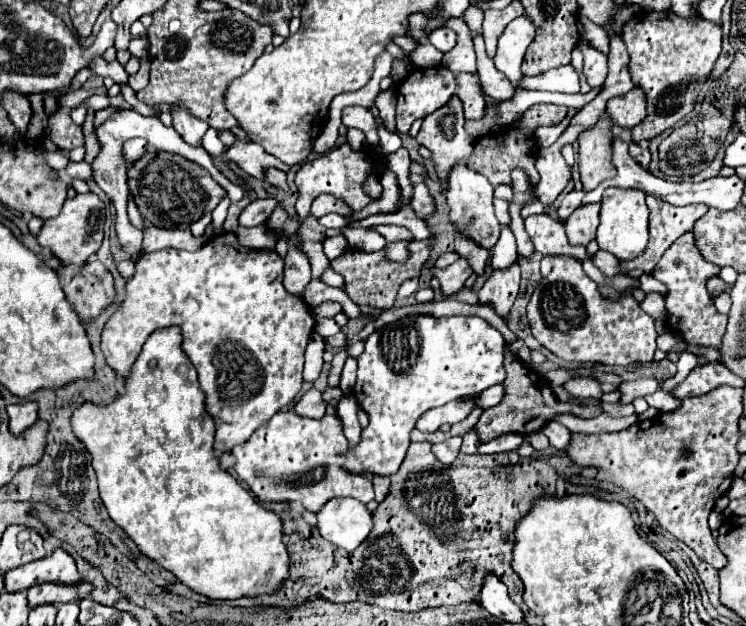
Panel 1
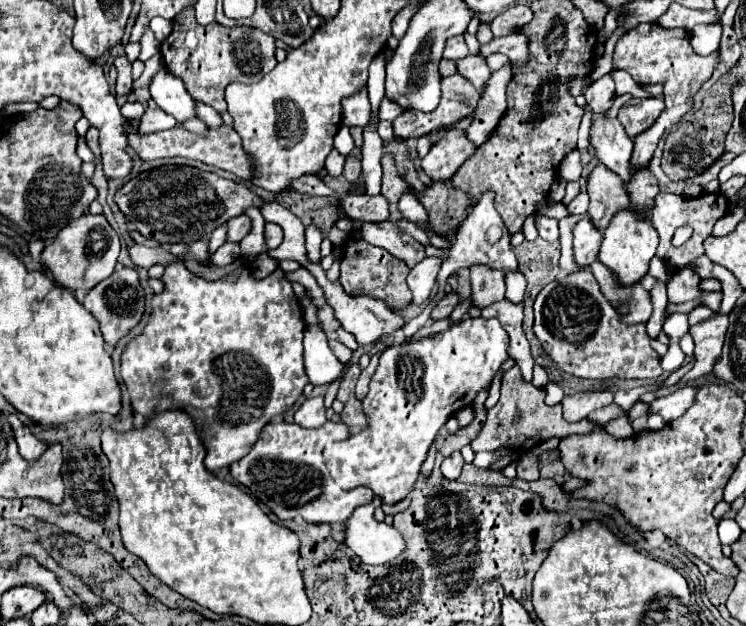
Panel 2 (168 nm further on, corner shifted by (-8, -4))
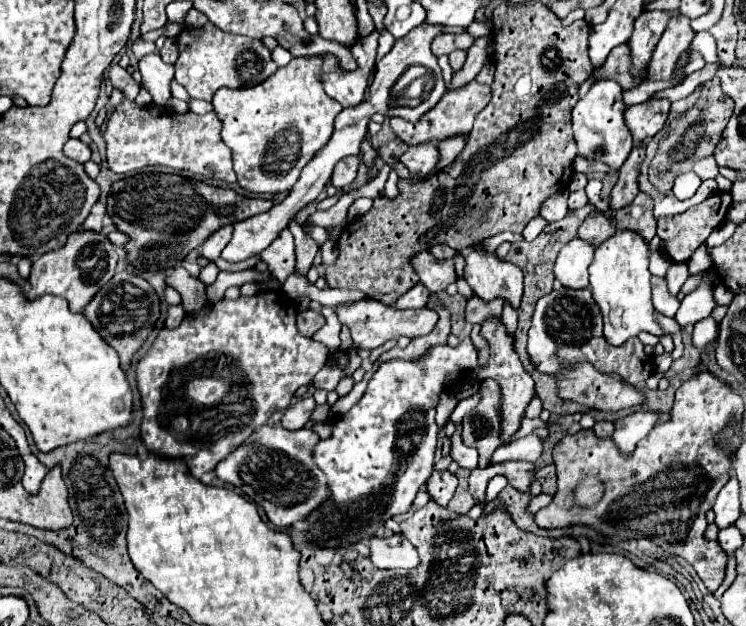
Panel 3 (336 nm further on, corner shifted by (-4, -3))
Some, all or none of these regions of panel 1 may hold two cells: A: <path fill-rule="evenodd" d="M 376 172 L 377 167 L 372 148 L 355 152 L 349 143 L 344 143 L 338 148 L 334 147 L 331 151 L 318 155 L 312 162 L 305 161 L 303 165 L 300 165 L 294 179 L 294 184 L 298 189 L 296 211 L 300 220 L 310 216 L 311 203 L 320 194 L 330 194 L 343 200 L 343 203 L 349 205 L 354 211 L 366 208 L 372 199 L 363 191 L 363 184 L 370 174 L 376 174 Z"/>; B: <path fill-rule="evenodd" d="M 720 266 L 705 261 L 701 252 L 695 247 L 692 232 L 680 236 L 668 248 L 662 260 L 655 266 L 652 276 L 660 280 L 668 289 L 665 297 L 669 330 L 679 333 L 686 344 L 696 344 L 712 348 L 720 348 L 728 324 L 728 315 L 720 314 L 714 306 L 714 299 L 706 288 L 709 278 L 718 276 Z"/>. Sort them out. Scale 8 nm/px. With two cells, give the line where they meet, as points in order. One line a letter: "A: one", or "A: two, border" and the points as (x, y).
A: one
B: one

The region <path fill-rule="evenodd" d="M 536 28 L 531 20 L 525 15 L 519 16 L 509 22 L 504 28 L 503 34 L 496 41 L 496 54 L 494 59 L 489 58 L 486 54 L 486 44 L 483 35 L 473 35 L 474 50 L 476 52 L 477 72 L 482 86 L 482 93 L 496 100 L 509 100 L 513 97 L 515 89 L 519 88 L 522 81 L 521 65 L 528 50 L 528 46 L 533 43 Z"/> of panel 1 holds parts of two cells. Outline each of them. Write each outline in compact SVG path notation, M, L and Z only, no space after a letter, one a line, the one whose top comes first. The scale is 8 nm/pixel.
M525 15L519 16L509 22L503 34L496 41L496 54L494 64L505 77L511 81L515 89L522 81L521 65L528 50L533 43L536 28Z
M473 35L474 50L476 52L477 72L482 86L482 93L496 100L509 100L515 92L511 81L497 70L494 59L486 54L486 44L483 35Z

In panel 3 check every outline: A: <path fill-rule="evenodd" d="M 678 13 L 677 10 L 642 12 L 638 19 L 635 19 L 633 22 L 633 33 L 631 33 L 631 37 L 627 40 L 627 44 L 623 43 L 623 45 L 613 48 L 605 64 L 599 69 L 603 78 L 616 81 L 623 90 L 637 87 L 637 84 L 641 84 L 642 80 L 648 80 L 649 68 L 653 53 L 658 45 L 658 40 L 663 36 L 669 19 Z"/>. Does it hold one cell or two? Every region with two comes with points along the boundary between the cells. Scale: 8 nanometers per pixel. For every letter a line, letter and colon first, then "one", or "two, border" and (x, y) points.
A: two, border (627, 44), (630, 55), (629, 71), (641, 80)

